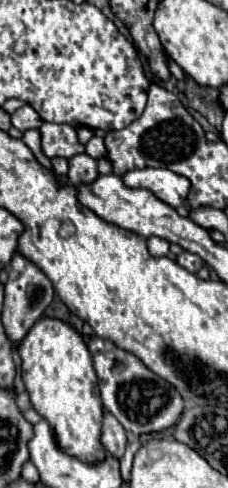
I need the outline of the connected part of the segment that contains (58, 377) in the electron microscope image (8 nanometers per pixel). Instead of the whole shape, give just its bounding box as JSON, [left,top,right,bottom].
[18,317,128,459]

